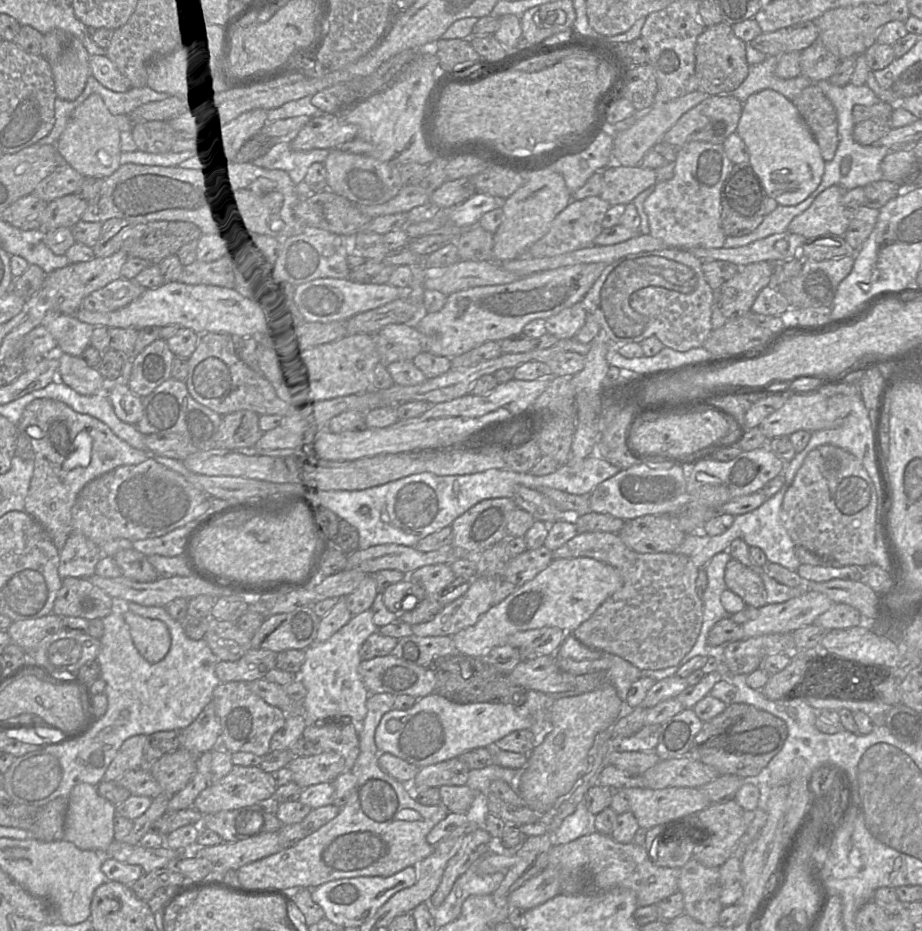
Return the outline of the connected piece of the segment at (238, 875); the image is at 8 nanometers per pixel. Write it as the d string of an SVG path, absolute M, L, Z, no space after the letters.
M390 693L370 694L366 701L367 714L358 726L360 753L351 771L357 782L339 814L294 846L244 865L235 871L228 871L225 875L227 878L234 878L233 884L251 889L283 888L291 891L298 888L315 889L327 882L343 878L389 877L406 867L413 867L432 854L434 846L427 842L427 835L451 812L442 804L437 806L419 804L409 784L403 784L391 777L381 769L378 762L380 752L375 743L375 732L383 715L394 709L395 698L396 696Z

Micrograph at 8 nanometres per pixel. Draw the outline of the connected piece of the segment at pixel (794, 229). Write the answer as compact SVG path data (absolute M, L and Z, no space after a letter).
M833 185L821 192L808 209L790 222L787 231L806 239L822 234L844 236L850 223L850 210L843 204L845 191Z

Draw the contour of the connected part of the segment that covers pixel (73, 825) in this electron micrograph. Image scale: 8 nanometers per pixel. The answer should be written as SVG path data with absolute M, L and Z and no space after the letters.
M79 783L73 787L68 798L68 809L64 823L64 839L83 850L105 853L114 841L115 805L100 796L97 786Z

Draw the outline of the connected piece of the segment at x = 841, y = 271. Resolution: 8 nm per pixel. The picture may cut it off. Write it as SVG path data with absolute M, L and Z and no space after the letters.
M854 253L823 261L803 259L801 272L778 285L777 289L788 300L792 311L810 307L831 307L839 283L850 274L854 262Z

